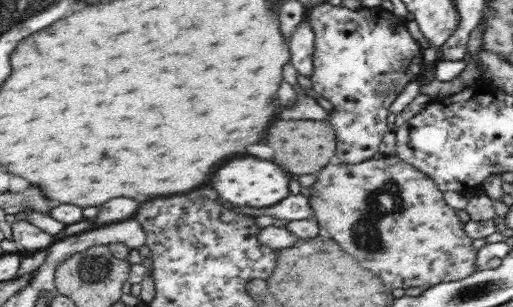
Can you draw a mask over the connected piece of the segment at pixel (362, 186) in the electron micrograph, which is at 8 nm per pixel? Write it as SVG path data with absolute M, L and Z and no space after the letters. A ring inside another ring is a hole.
M383 156L381 159L368 159L356 165L337 162L329 163L316 173L307 197L318 225L324 225L332 238L340 243L360 265L390 289L419 287L426 290L433 285L460 281L470 277L476 263L477 249L462 230L455 209L443 198L443 191L413 165L396 156Z

